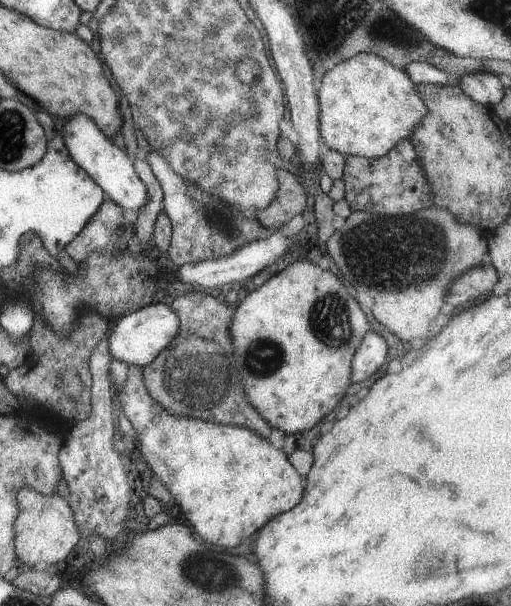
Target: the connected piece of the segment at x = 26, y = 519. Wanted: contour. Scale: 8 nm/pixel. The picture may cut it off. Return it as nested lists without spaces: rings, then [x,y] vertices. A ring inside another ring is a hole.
[[[26,485],[17,494],[17,503],[20,506],[20,516],[16,522],[16,543],[20,563],[29,566],[36,563],[60,564],[75,551],[74,547],[80,539],[79,525],[76,525],[73,507],[68,505],[66,499],[62,499],[58,493],[45,495],[42,491]]]

